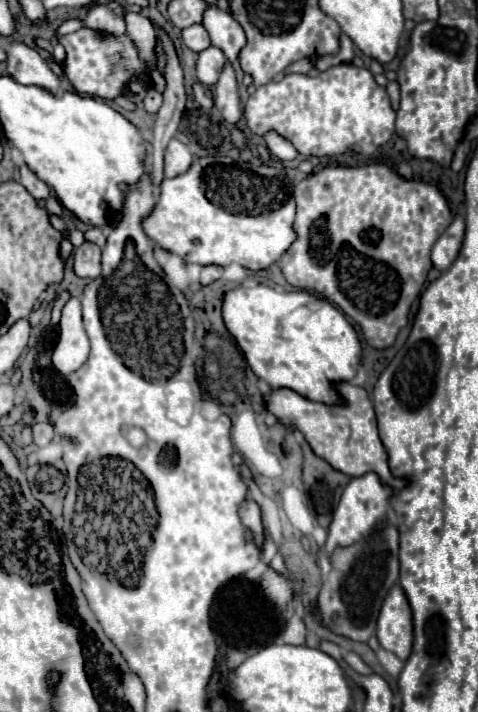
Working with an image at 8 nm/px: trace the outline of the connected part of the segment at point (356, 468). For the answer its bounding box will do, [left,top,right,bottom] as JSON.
[264,382,408,490]

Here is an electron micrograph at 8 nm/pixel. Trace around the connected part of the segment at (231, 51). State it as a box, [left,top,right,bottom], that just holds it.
[202,4,246,60]

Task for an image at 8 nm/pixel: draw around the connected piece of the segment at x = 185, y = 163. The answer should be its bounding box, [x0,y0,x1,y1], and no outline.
[164,138,196,178]

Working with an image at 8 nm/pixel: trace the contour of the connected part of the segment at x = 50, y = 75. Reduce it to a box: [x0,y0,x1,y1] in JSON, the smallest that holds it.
[8,44,60,94]

